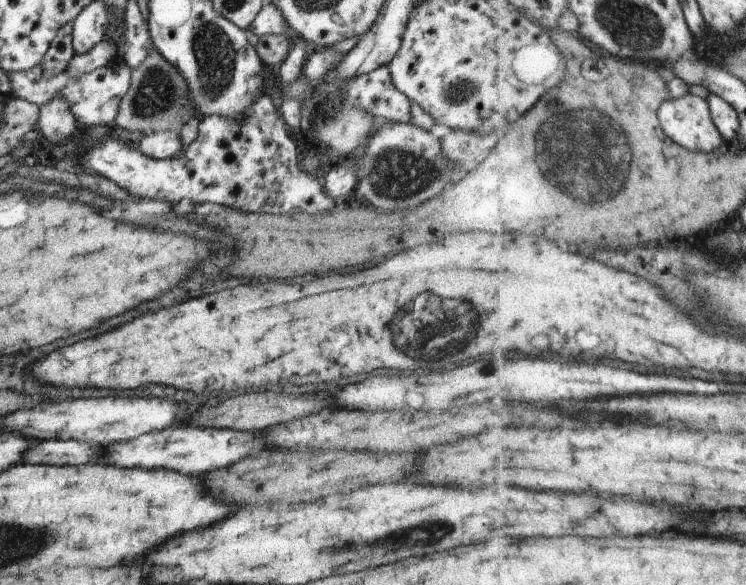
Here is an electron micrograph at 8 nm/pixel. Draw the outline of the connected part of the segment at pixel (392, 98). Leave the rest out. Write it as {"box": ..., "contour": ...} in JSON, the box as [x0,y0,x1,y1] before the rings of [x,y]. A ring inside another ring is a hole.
{"box":[342,65,411,123],"contour":[[[388,65],[350,78],[342,85],[342,94],[347,96],[347,102],[353,108],[370,113],[375,118],[385,118],[385,120],[396,123],[407,123],[409,120],[411,102],[393,86]]]}

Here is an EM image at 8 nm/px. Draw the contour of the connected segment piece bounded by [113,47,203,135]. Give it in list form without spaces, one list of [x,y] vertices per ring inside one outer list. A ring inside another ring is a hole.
[[[152,47],[143,63],[130,69],[130,83],[121,97],[114,122],[119,128],[139,130],[147,135],[155,131],[178,132],[184,123],[196,123],[199,117],[188,99],[187,85],[181,75]]]

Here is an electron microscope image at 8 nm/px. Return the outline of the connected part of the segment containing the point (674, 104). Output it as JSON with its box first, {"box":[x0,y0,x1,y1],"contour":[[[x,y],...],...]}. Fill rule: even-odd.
{"box":[658,94,724,153],"contour":[[[687,94],[669,99],[661,105],[658,115],[664,131],[685,148],[702,153],[713,153],[723,144],[724,136],[715,124],[709,101],[705,97]]]}

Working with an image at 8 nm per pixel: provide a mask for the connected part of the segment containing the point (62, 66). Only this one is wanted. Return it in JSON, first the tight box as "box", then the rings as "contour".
{"box":[40,23,74,80],"contour":[[[72,23],[63,25],[56,34],[56,37],[49,43],[40,62],[42,78],[47,80],[57,76],[66,70],[67,63],[74,55],[72,50]]]}

